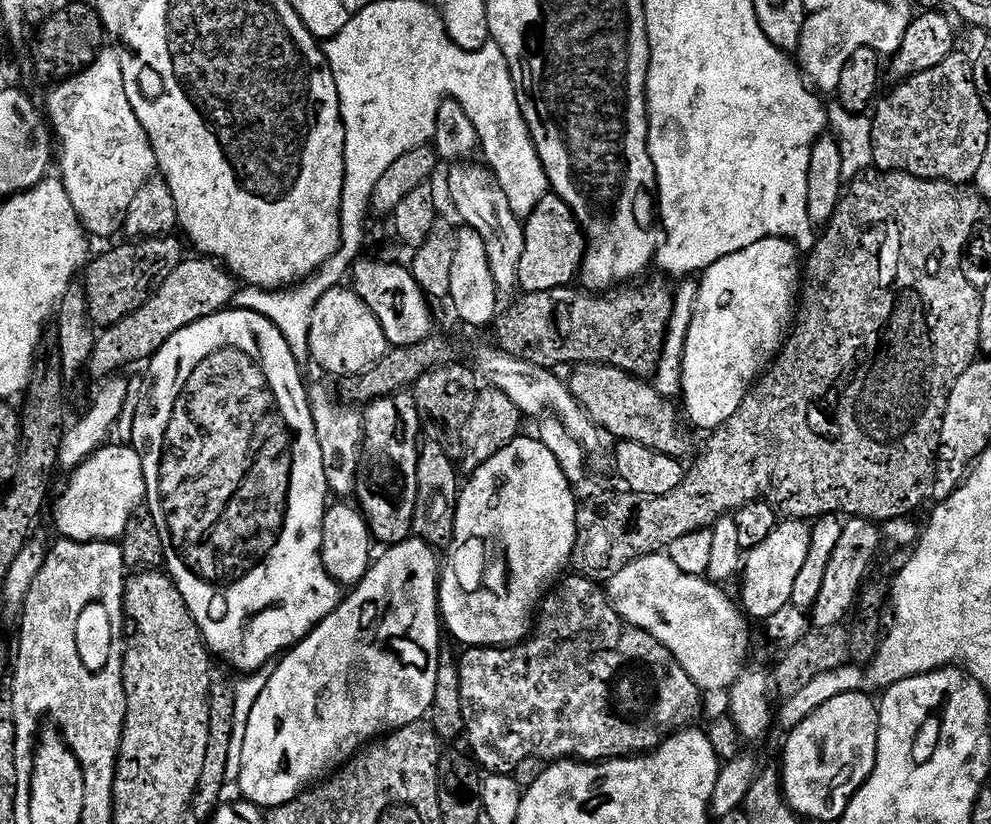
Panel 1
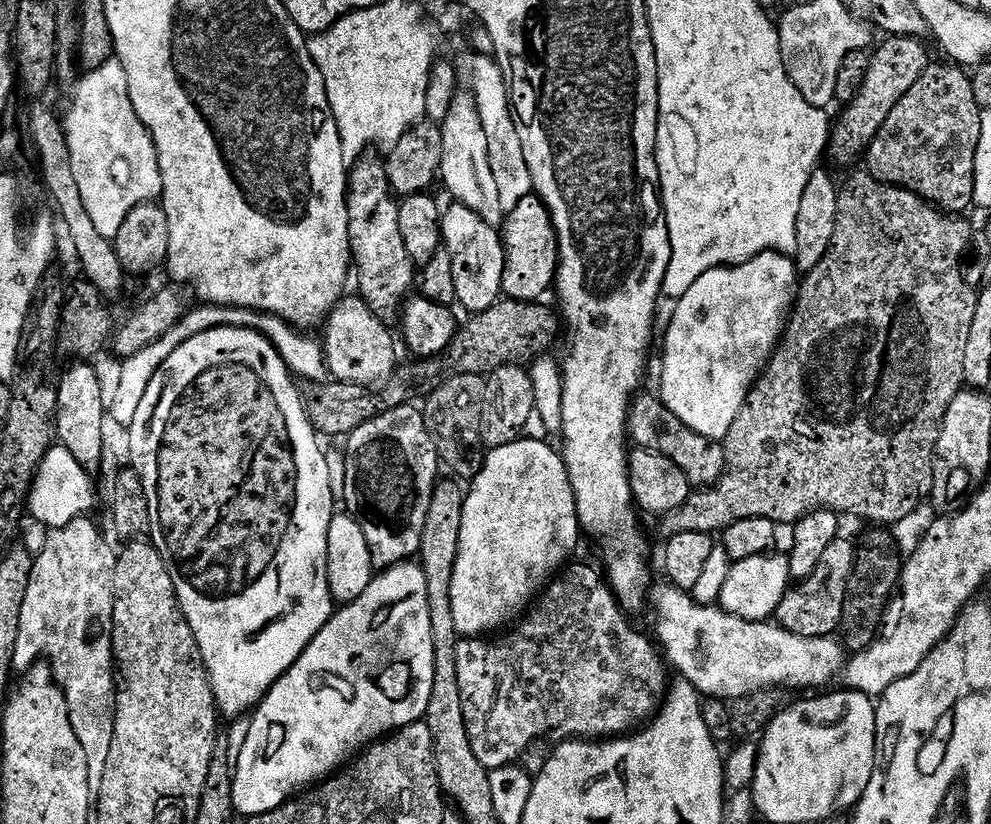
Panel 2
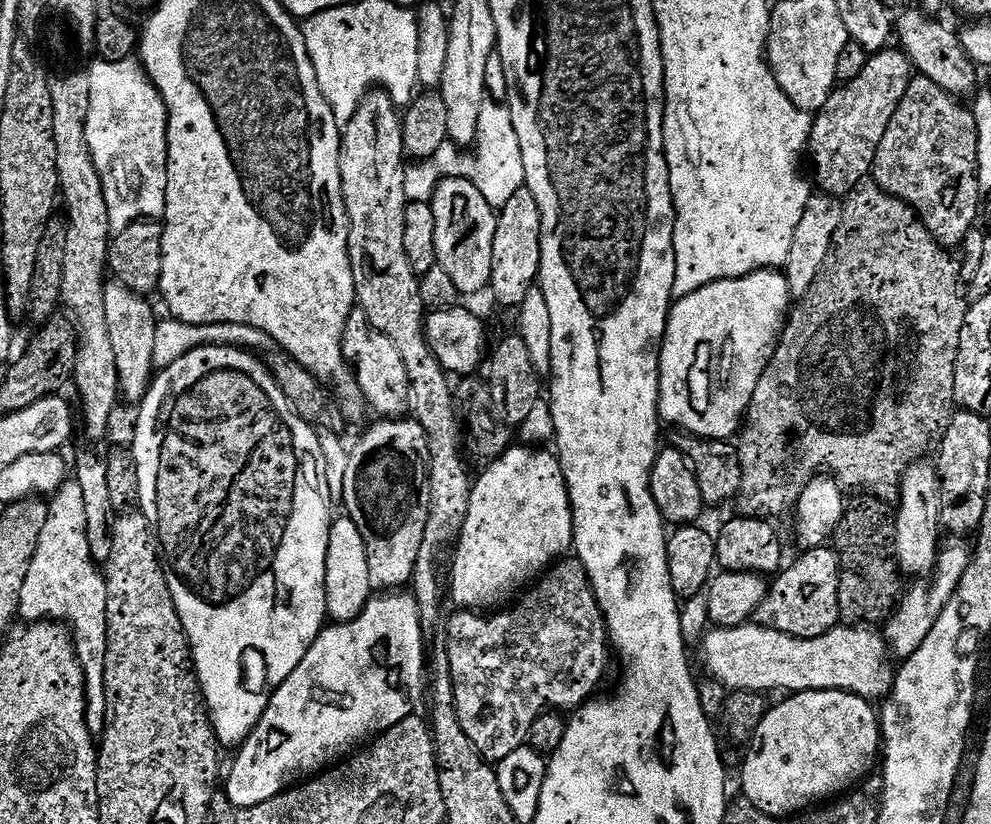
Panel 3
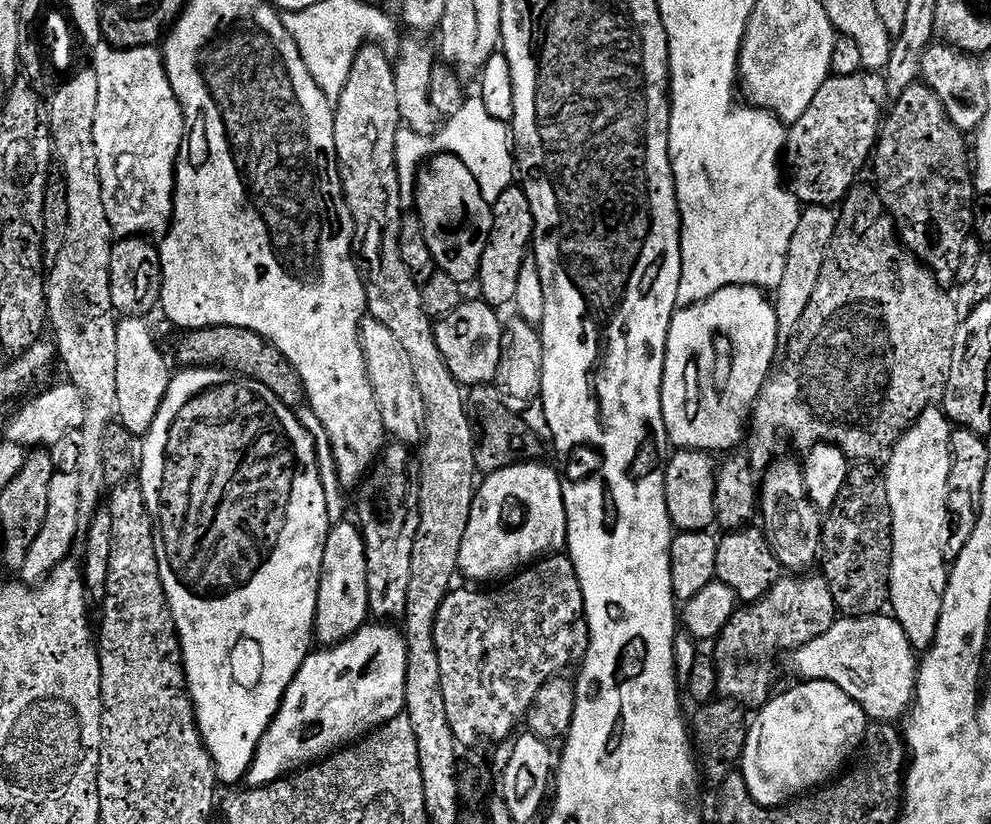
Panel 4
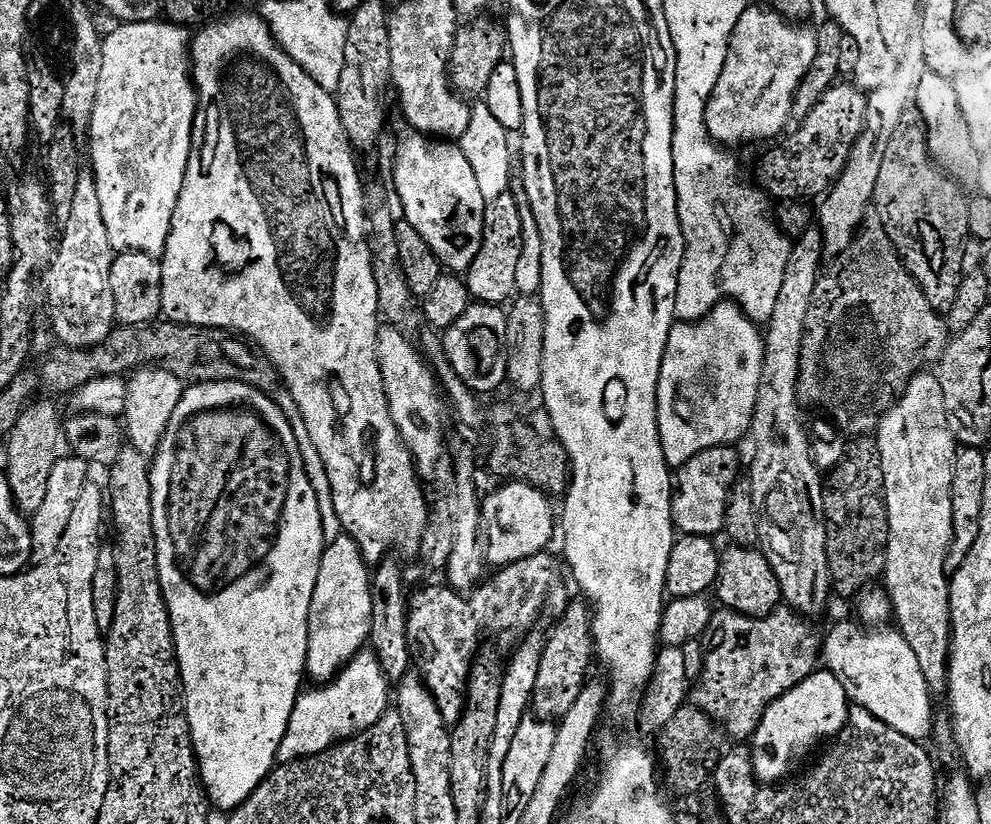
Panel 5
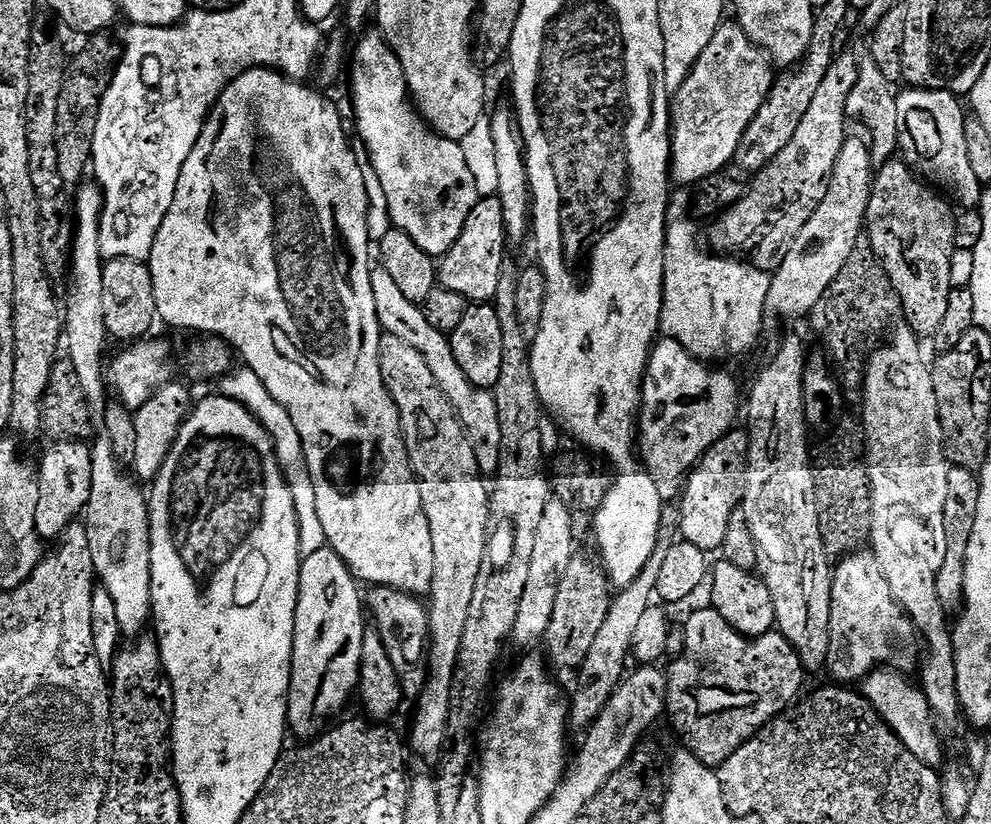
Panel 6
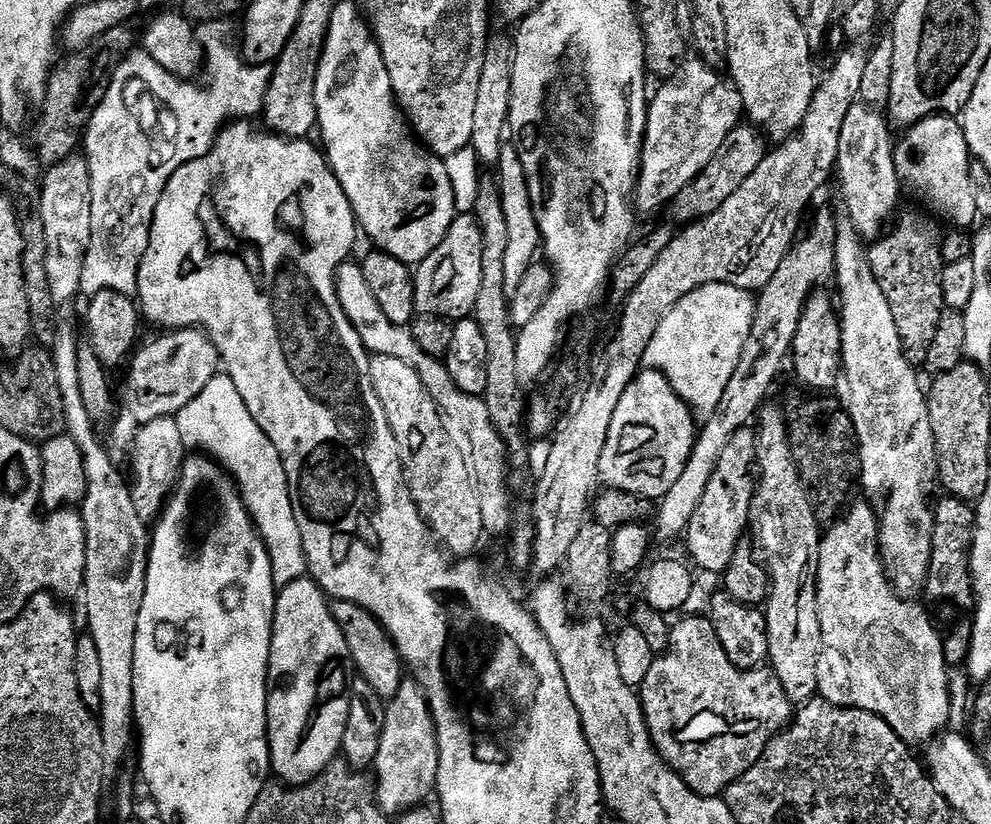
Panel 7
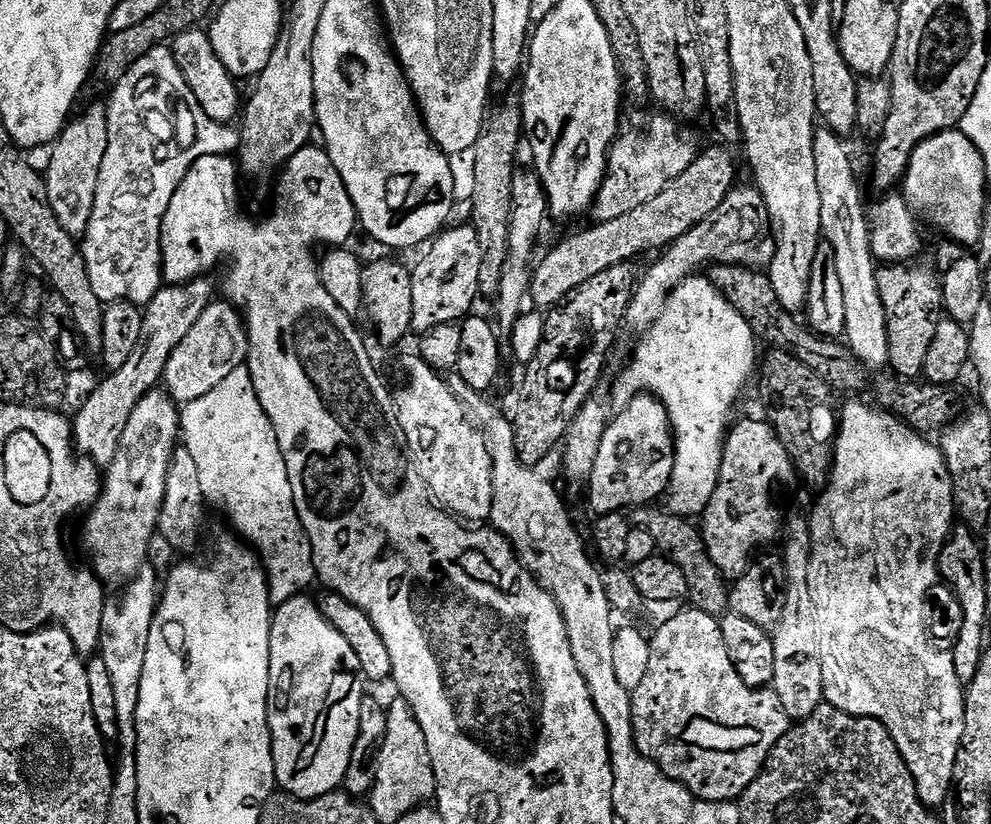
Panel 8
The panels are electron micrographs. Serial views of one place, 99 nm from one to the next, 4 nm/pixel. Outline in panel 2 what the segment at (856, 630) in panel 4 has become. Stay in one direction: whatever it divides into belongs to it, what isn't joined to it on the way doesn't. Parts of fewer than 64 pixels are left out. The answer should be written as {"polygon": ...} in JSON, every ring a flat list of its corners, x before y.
{"polygon":[[661,582,660,585,653,587,650,592,650,604,656,607,656,636,659,647,662,649,663,655,666,657,667,663,672,664,677,668,679,675,683,679,688,680,694,685,697,692,701,697,708,698,713,696,716,700,727,700,727,702,733,702,738,699,742,699,744,695,749,695,754,691,762,691,766,688,782,688,785,690,791,690,791,688,816,688,812,690,820,690,823,684,828,684,832,679,839,677,843,673,846,663,846,652,843,647,835,639,827,636,819,636,818,638,802,638,798,634,790,634,785,628,781,628,772,622,761,622,758,620,743,620,738,618,734,614,724,611,719,606,708,607,706,605,700,605,698,601,693,600,691,595,683,588,676,588,673,584,667,582]]}

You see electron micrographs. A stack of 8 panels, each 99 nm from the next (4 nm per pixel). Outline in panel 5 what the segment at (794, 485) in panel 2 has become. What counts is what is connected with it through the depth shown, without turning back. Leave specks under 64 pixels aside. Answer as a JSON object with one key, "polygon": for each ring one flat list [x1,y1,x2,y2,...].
{"polygon":[[865,216,852,245,829,264,832,265,825,267,816,281,806,318,796,398,805,409,817,408,820,411,817,413,827,417,841,433,864,438,875,433,880,417,896,403,905,384,943,353,946,324,936,317,937,309,929,307,920,288,904,269,879,216]]}

